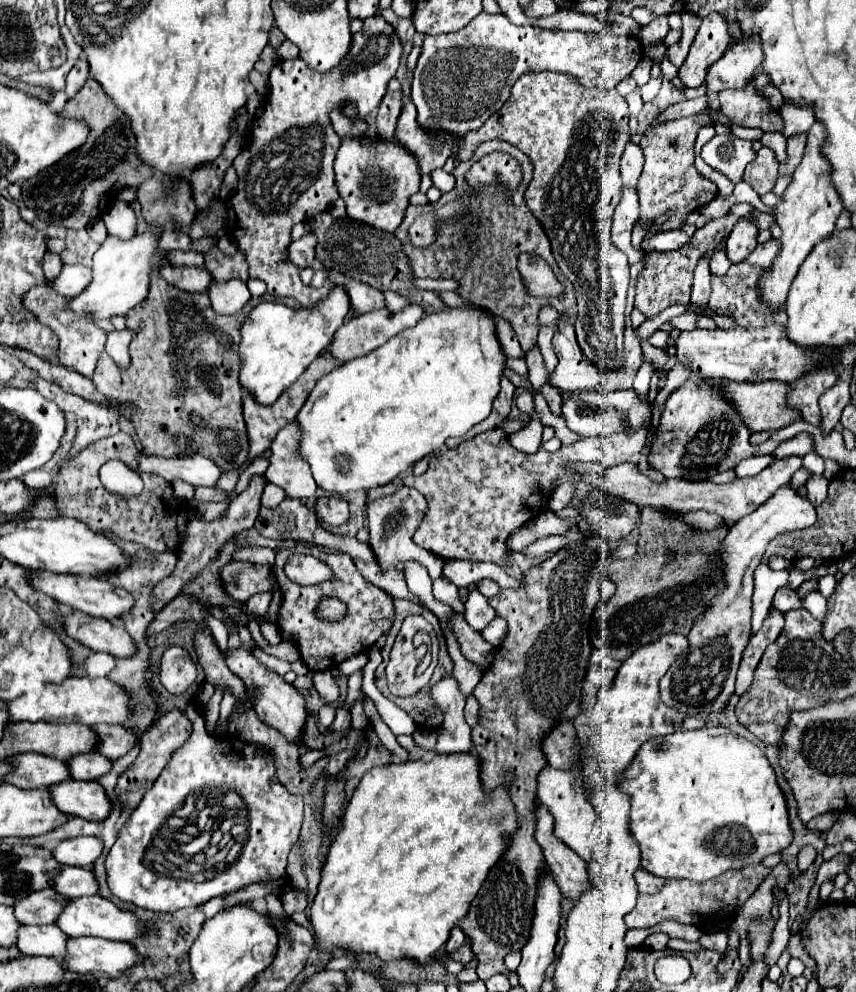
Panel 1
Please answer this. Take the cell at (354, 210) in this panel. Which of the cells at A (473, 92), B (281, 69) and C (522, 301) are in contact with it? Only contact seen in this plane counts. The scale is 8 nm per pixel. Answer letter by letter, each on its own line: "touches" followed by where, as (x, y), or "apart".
A: apart
B: touches (333, 169)
C: touches (403, 218)

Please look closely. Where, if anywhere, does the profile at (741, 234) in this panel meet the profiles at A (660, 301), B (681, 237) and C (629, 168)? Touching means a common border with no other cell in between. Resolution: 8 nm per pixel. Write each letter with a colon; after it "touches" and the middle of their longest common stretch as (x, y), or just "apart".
A: touches (742, 218)
B: apart
C: apart

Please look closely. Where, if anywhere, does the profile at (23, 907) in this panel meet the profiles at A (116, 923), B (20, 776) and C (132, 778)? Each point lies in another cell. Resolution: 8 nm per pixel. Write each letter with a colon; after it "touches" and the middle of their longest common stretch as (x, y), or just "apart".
A: touches (61, 911)
B: apart
C: apart

